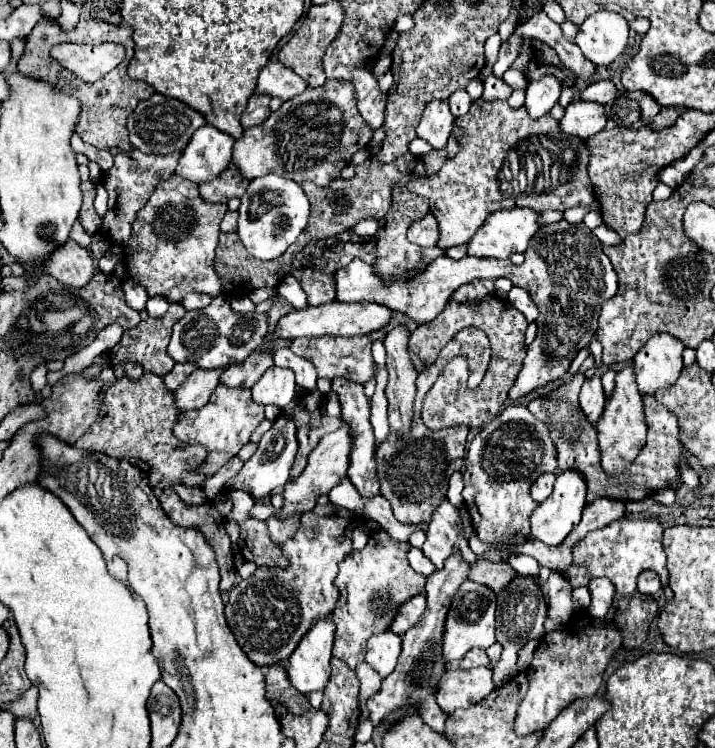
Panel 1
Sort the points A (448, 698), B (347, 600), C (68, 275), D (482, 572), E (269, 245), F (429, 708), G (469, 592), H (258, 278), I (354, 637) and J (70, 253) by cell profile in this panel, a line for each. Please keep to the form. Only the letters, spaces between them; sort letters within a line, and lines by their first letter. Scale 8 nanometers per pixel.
A
B I
C J
D
E
F
G
H

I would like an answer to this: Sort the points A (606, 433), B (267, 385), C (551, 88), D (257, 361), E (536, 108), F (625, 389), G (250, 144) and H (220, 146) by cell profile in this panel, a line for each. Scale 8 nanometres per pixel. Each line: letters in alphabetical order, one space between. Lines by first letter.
A F
B
C E
D
G
H

